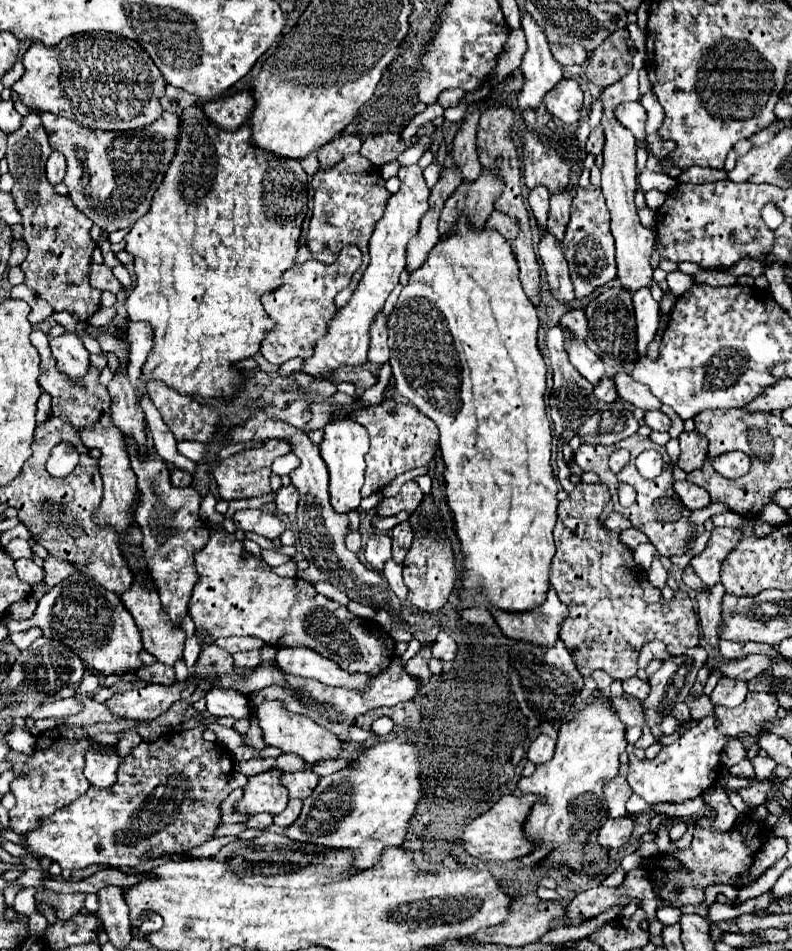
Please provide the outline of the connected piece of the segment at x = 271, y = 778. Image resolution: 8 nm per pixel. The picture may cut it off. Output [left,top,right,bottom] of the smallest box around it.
[235,770,289,816]

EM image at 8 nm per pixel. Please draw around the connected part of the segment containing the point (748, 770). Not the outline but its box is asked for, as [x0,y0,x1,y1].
[729,758,755,778]

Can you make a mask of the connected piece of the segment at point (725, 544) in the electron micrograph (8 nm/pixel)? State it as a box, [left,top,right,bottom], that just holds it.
[691,528,741,586]

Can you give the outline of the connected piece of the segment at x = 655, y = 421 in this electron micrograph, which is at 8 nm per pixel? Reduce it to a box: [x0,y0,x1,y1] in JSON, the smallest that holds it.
[645,410,671,432]

